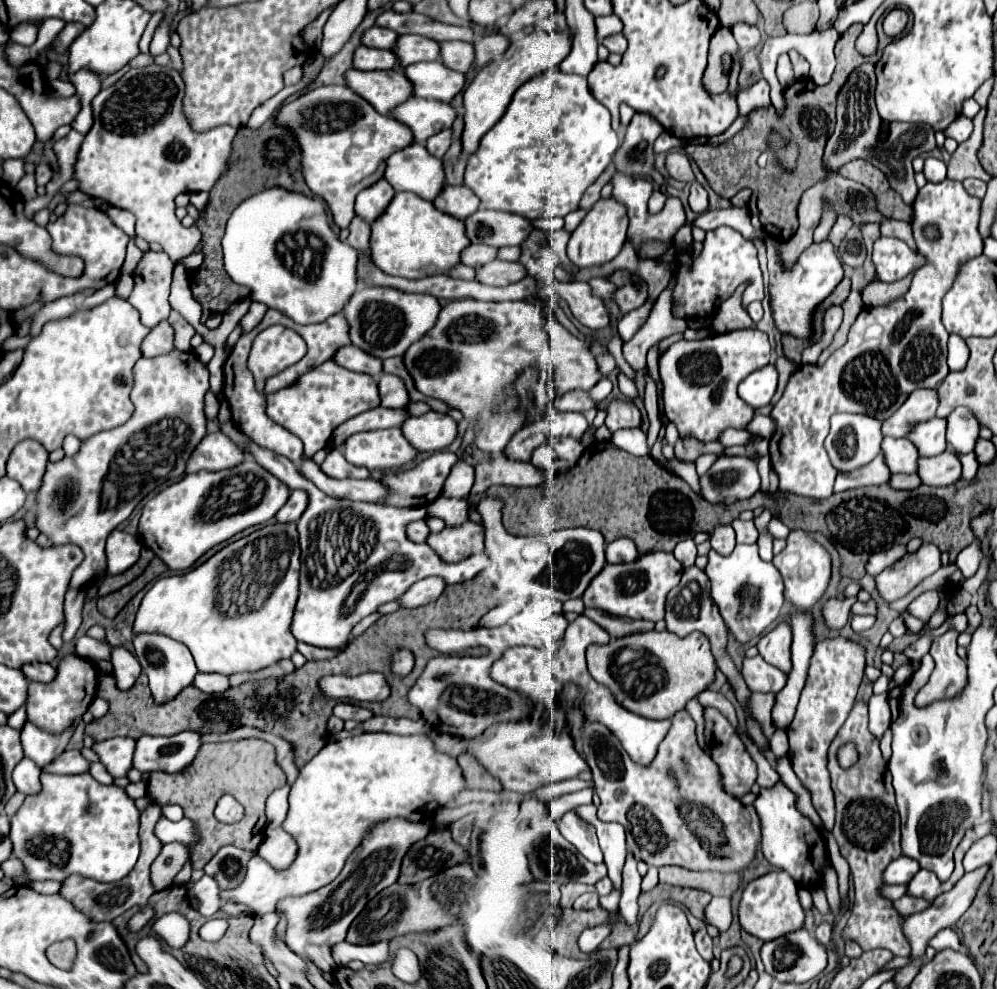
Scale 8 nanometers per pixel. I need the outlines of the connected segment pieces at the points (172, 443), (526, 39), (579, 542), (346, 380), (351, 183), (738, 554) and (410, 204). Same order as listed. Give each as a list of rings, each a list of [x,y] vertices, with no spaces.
[[[171,350],[169,354],[155,356],[155,358],[139,358],[133,366],[133,392],[131,402],[135,406],[133,416],[113,430],[105,430],[99,434],[89,436],[81,442],[77,454],[71,458],[63,458],[59,462],[49,462],[47,472],[43,476],[43,484],[37,490],[37,516],[35,526],[41,534],[45,534],[53,546],[61,544],[75,544],[83,550],[85,558],[75,568],[69,590],[85,588],[99,578],[101,572],[107,568],[105,558],[105,540],[107,536],[129,518],[133,508],[167,480],[179,480],[185,472],[185,464],[205,436],[205,412],[203,412],[203,398],[209,390],[209,370],[207,366],[197,360],[193,352],[179,352]]]
[[[535,30],[533,34],[527,36],[519,36],[515,40],[511,40],[509,48],[505,50],[505,54],[497,60],[493,60],[491,64],[483,66],[477,76],[473,78],[473,82],[463,90],[463,136],[461,136],[461,146],[463,146],[463,154],[471,156],[477,146],[479,140],[485,136],[485,132],[505,114],[505,108],[511,102],[511,96],[515,94],[515,90],[527,82],[529,78],[543,74],[545,70],[557,66],[567,52],[571,50],[571,34],[547,34],[543,30]]]
[[[483,496],[483,500],[479,500],[477,504],[477,512],[481,514],[485,524],[485,552],[497,564],[501,584],[507,590],[525,596],[551,596],[565,602],[571,598],[579,598],[591,582],[591,576],[595,576],[595,572],[599,572],[603,564],[607,564],[605,538],[599,530],[569,528],[545,536],[541,534],[533,538],[517,538],[507,534],[503,524],[499,522],[501,508],[503,502],[491,496]]]
[[[333,360],[319,364],[319,368],[311,368],[299,380],[287,388],[281,388],[267,398],[267,416],[295,434],[303,446],[305,456],[311,458],[317,450],[325,448],[331,440],[331,432],[343,420],[349,420],[361,412],[373,410],[381,404],[377,378],[369,374],[359,374],[351,370],[343,370]]]
[[[317,86],[307,94],[285,104],[275,124],[287,128],[301,148],[303,178],[313,194],[327,202],[333,222],[339,228],[347,228],[351,216],[355,216],[355,196],[371,186],[377,178],[383,178],[387,156],[403,144],[411,144],[411,132],[397,120],[391,120],[351,92],[347,86]]]
[[[737,544],[729,556],[721,556],[715,550],[711,550],[707,558],[709,562],[705,566],[705,574],[711,582],[711,596],[735,638],[739,642],[749,642],[751,638],[759,636],[765,628],[769,628],[781,614],[783,580],[779,576],[779,570],[771,562],[759,558],[757,544]]]
[[[397,192],[383,210],[383,214],[371,224],[371,256],[379,270],[389,276],[401,278],[425,278],[445,274],[459,262],[459,252],[467,246],[463,222],[439,212],[431,202],[411,196],[411,192]]]

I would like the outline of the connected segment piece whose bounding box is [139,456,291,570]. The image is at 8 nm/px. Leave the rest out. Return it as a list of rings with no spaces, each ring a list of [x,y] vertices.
[[[245,456],[245,460],[241,464],[237,464],[235,468],[227,468],[227,470],[219,470],[219,472],[201,470],[195,474],[187,474],[179,482],[161,490],[143,508],[143,514],[139,520],[139,536],[145,542],[145,546],[151,548],[159,558],[163,558],[163,562],[171,570],[187,570],[189,566],[195,564],[195,560],[199,556],[203,556],[215,544],[229,540],[231,536],[235,536],[237,532],[241,532],[249,526],[271,520],[287,502],[289,492],[291,490],[287,488],[287,484],[283,484],[271,472],[267,472],[265,468],[255,464],[255,460]]]

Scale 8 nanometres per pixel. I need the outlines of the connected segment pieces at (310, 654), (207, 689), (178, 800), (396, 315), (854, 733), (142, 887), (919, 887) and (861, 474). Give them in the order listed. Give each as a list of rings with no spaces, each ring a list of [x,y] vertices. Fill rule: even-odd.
[[[299,642],[297,644],[297,650],[307,658],[307,660],[323,660],[323,658],[331,658],[331,656],[336,656],[341,651],[343,651],[347,645],[342,648],[331,650],[325,648],[317,648],[317,646],[309,646],[309,644],[303,644],[303,642]]]
[[[197,672],[195,680],[193,680],[193,686],[207,694],[220,694],[229,688],[229,680],[223,674],[203,674],[203,672]]]
[[[237,740],[223,744],[201,744],[195,760],[177,774],[151,772],[147,794],[157,804],[179,804],[185,818],[192,820],[201,836],[201,841],[189,852],[195,870],[203,869],[214,856],[218,846],[233,844],[243,850],[255,850],[263,840],[265,828],[265,800],[267,796],[285,784],[285,776],[275,764],[275,750],[263,740]],[[231,794],[243,804],[245,816],[237,824],[221,824],[213,816],[217,800]]]
[[[365,286],[351,296],[343,308],[343,314],[349,324],[349,338],[353,346],[379,360],[385,360],[403,356],[405,350],[435,324],[439,310],[441,306],[431,294],[407,294],[395,288]]]
[[[857,702],[849,714],[849,718],[845,720],[845,724],[841,726],[839,734],[835,736],[835,740],[831,742],[829,748],[829,772],[831,772],[831,784],[833,784],[833,792],[835,792],[835,810],[837,810],[837,820],[835,820],[835,828],[833,828],[833,836],[839,844],[841,856],[849,862],[851,866],[851,878],[853,878],[853,886],[855,886],[855,902],[851,906],[851,916],[847,920],[847,926],[843,930],[843,938],[845,940],[855,940],[863,950],[873,950],[873,948],[885,948],[889,950],[893,956],[909,956],[909,944],[899,928],[899,912],[893,908],[893,904],[889,900],[883,900],[879,896],[879,886],[883,886],[881,874],[883,868],[901,856],[901,836],[899,836],[899,812],[897,812],[897,804],[895,804],[895,794],[893,794],[893,786],[891,786],[891,774],[887,768],[887,762],[881,756],[879,750],[879,740],[869,732],[867,728],[867,702]],[[843,744],[855,744],[857,748],[857,762],[851,768],[841,768],[837,762],[837,750]]]
[[[149,804],[147,810],[141,812],[141,818],[139,818],[139,840],[141,840],[141,854],[139,854],[139,860],[137,864],[133,866],[133,870],[121,878],[119,882],[111,882],[111,884],[101,884],[101,882],[95,882],[91,878],[83,878],[83,876],[67,876],[63,882],[61,882],[61,890],[59,894],[69,900],[75,910],[79,910],[81,914],[85,914],[91,922],[111,922],[113,918],[121,916],[125,910],[133,908],[133,906],[143,906],[147,904],[147,898],[155,892],[151,880],[149,880],[149,868],[153,864],[153,860],[157,858],[159,850],[161,850],[161,842],[155,840],[155,834],[151,832],[151,828],[155,826],[155,820],[159,820],[161,816],[161,810],[159,806],[155,804]]]
[[[965,836],[957,850],[955,850],[955,872],[951,874],[951,878],[947,882],[939,882],[939,878],[931,872],[931,870],[919,870],[911,882],[907,884],[907,896],[915,896],[915,898],[925,898],[925,900],[933,900],[935,896],[951,890],[955,886],[955,882],[963,876],[963,866],[961,866],[961,860],[963,860],[963,854],[967,852],[967,848],[973,844],[973,838]]]
[[[883,454],[875,456],[869,464],[851,470],[851,472],[839,472],[835,480],[835,492],[861,488],[861,486],[879,486],[887,484],[891,472],[887,472],[887,464],[883,464]]]

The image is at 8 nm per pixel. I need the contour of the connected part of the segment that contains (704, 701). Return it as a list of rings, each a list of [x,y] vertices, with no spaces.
[[[707,690],[707,692],[701,692],[701,694],[697,696],[697,700],[699,700],[699,704],[701,704],[703,708],[715,708],[715,710],[719,710],[733,726],[737,726],[735,708],[733,708],[733,704],[731,704],[721,692]]]

